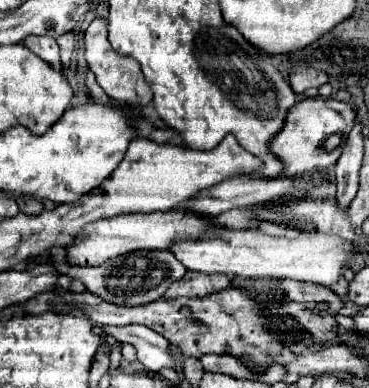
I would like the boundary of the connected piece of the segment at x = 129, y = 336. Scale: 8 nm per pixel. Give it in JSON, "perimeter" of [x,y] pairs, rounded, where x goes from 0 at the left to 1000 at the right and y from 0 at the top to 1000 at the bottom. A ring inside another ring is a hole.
{"perimeter":[[[344,835],[344,840],[279,840],[279,851],[290,866],[333,887],[339,881],[360,887],[371,897],[377,933],[398,954],[431,959],[436,948],[474,948],[474,923],[453,907],[458,881],[409,845],[377,835]]]}

